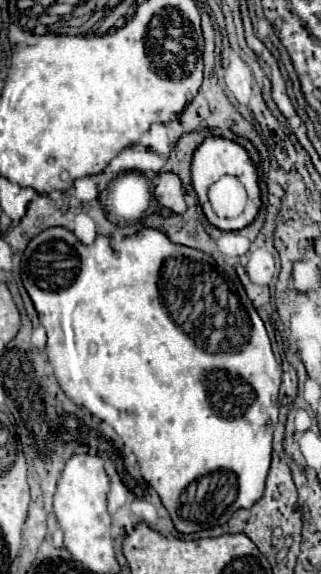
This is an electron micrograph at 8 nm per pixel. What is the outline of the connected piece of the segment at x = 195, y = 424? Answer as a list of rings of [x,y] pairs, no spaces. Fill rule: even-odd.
[[[55,226],[37,234],[27,244],[21,258],[21,280],[33,300],[41,326],[47,330],[47,356],[61,390],[75,404],[89,408],[93,416],[115,428],[115,432],[123,438],[125,446],[129,446],[137,456],[141,476],[157,490],[177,532],[181,534],[193,534],[199,530],[221,526],[239,508],[251,508],[263,496],[265,478],[271,464],[271,438],[277,426],[277,394],[281,384],[281,366],[277,364],[271,352],[271,342],[263,320],[249,302],[241,282],[235,278],[231,280],[235,286],[231,286],[229,280],[217,272],[217,264],[209,254],[173,244],[163,232],[153,228],[145,228],[129,238],[123,238],[123,242],[117,246],[113,246],[111,240],[105,236],[97,236],[91,246],[85,246],[75,238],[73,232]]]

